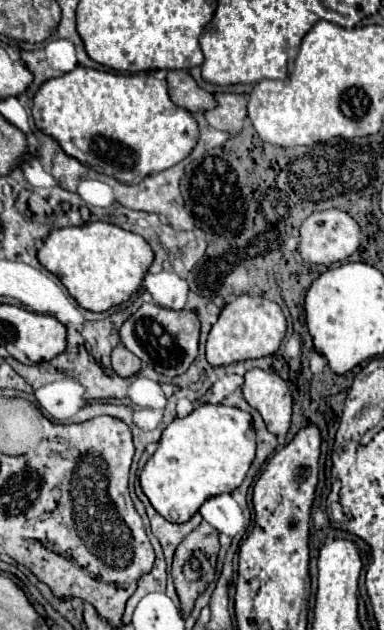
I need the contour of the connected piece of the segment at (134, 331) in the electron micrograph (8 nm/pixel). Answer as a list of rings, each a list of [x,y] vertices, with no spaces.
[[[143,304],[125,320],[125,324],[119,328],[119,336],[123,346],[141,358],[143,364],[173,378],[183,374],[197,356],[199,318],[191,310],[169,310],[157,304]]]

